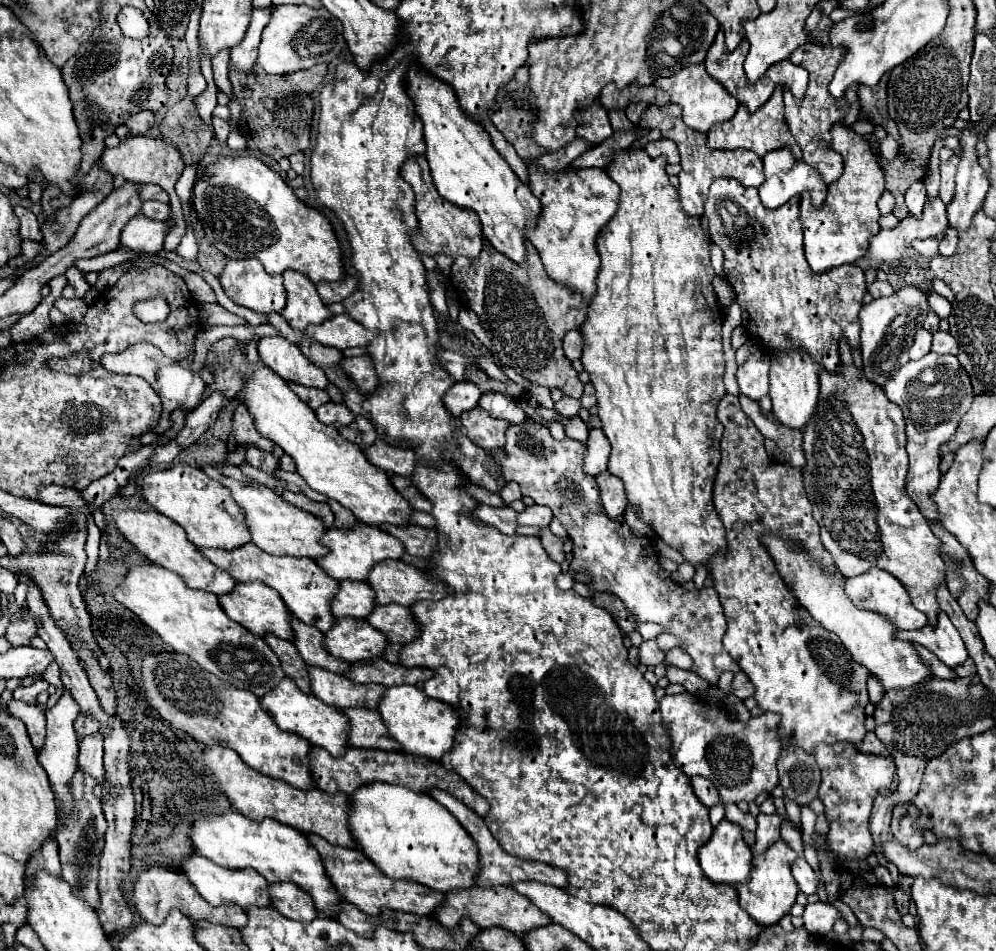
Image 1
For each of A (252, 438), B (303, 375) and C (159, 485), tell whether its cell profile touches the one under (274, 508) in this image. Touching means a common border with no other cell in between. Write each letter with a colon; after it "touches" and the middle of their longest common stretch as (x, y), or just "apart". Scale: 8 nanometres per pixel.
A: apart
B: apart
C: touches (241, 508)

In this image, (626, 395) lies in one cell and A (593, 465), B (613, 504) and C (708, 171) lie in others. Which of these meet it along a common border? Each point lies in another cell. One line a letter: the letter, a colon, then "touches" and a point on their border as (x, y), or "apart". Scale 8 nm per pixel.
A: touches (609, 444)
B: touches (622, 483)
C: touches (683, 207)

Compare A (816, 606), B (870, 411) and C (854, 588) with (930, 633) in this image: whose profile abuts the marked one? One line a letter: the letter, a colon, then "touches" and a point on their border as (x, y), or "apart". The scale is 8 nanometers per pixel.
A: touches (901, 639)
B: touches (936, 620)
C: touches (911, 629)

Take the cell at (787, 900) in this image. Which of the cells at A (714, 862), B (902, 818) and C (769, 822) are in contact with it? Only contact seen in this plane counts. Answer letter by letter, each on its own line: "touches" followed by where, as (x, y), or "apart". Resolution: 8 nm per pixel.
A: touches (748, 872)
B: apart
C: touches (767, 847)

